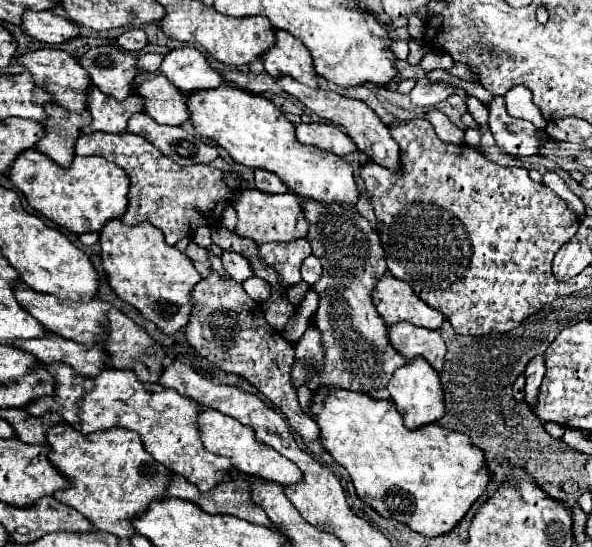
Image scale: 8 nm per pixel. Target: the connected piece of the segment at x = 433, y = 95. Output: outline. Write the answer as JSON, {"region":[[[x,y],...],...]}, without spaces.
{"region":[[[420,79],[410,93],[410,99],[418,107],[434,107],[440,101],[446,101],[450,95],[459,95],[465,101],[468,94],[452,83],[432,83],[430,79]]]}

